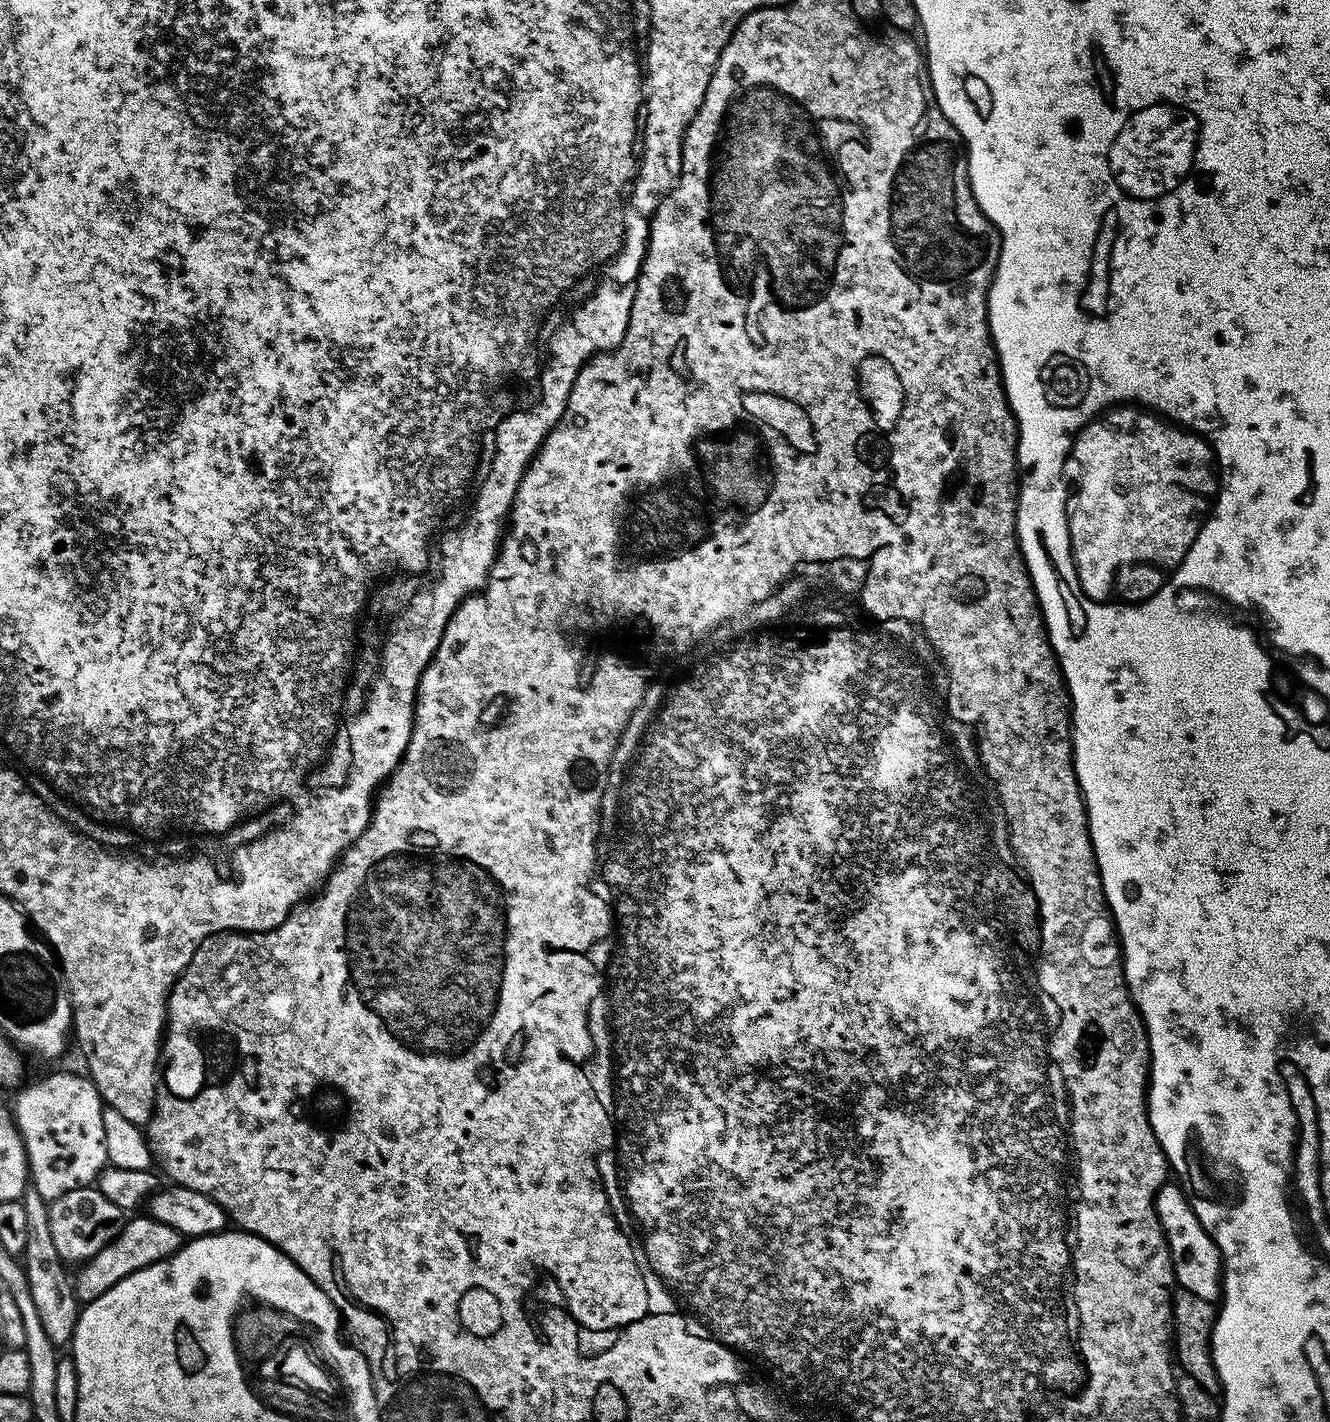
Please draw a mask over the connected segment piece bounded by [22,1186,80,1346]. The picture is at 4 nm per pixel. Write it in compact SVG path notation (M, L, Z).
M32 1186L24 1192L22 1203L26 1210L28 1232L26 1250L22 1254L23 1261L26 1260L26 1262L24 1261L25 1280L30 1286L34 1306L37 1307L42 1326L45 1327L51 1342L57 1346L67 1345L72 1339L73 1330L76 1329L80 1302L76 1298L71 1277L64 1272L66 1266L60 1258L58 1250L55 1249L54 1238L50 1235L49 1203Z

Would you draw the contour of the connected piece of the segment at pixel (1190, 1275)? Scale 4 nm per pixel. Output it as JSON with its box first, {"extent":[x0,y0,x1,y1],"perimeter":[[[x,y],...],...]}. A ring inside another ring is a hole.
{"extent":[1156,1182,1222,1302],"perimeter":[[[1165,1182],[1156,1195],[1158,1222],[1164,1231],[1168,1249],[1172,1255],[1172,1269],[1176,1272],[1176,1284],[1198,1294],[1198,1298],[1216,1302],[1222,1296],[1222,1261],[1220,1251],[1212,1235],[1198,1222],[1188,1193],[1176,1182]]]}

